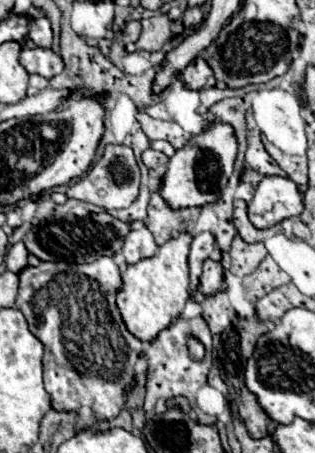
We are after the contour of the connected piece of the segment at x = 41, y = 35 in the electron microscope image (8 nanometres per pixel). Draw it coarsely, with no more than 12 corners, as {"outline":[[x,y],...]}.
{"outline":[[47,18],[31,22],[27,38],[41,48],[51,48],[53,32]]}

